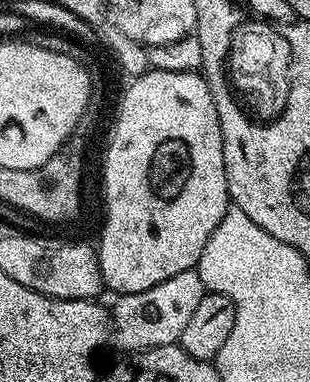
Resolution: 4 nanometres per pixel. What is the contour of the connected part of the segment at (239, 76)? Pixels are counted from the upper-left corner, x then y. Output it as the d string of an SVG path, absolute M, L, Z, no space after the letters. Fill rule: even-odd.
M251 20L231 31L228 40L228 78L249 113L259 121L278 119L286 108L290 90L291 47L285 33L262 20Z

